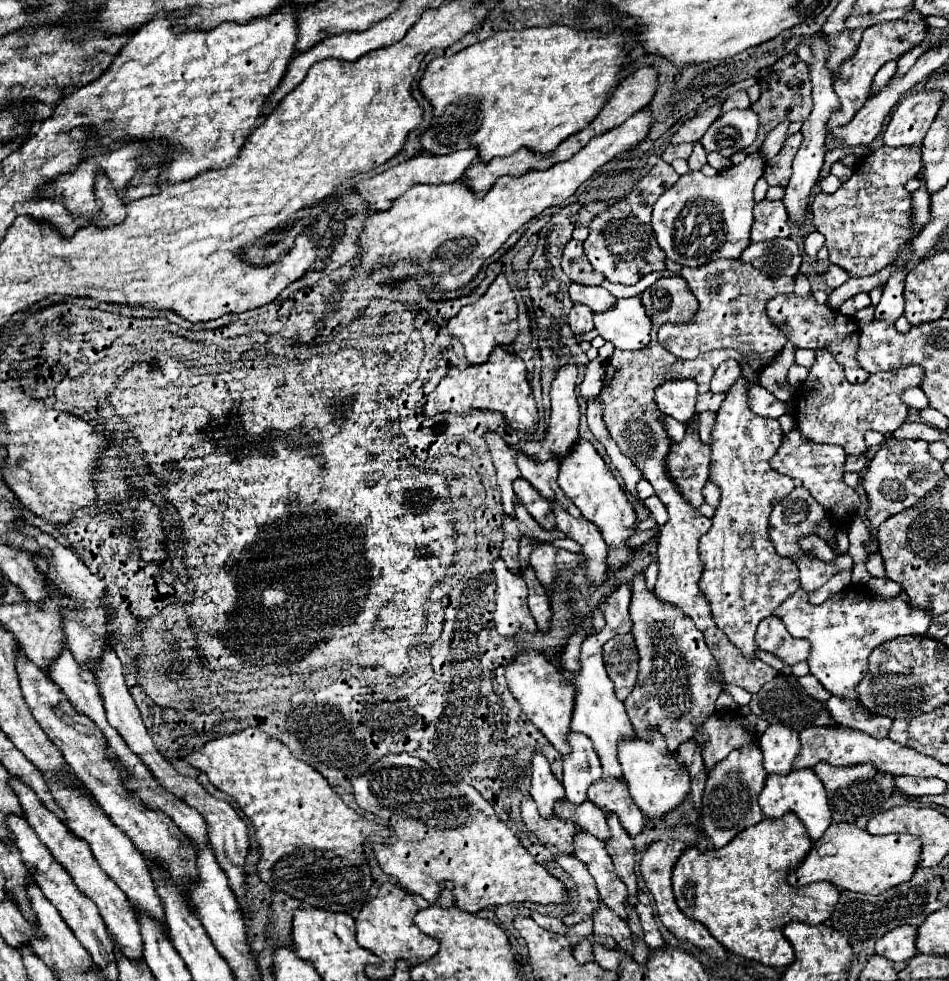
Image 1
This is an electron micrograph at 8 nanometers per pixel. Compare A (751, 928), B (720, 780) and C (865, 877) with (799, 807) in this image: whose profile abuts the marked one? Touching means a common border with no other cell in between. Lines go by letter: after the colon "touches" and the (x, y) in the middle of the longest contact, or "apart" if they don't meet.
A: touches (797, 817)
B: touches (759, 796)
C: touches (823, 833)

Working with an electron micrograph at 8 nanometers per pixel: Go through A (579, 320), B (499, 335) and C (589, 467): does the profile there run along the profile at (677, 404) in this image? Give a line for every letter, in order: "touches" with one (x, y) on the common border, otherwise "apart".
A: apart
B: apart
C: apart

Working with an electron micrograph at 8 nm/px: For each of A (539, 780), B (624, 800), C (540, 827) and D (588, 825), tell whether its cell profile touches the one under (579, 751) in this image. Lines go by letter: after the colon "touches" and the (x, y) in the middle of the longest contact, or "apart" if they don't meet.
A: touches (564, 790)
B: touches (591, 786)
C: apart
D: touches (575, 805)

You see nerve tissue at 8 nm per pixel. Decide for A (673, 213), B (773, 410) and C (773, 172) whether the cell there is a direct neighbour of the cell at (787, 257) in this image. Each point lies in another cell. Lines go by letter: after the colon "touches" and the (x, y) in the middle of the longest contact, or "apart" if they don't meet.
A: touches (743, 251)
B: apart
C: apart

